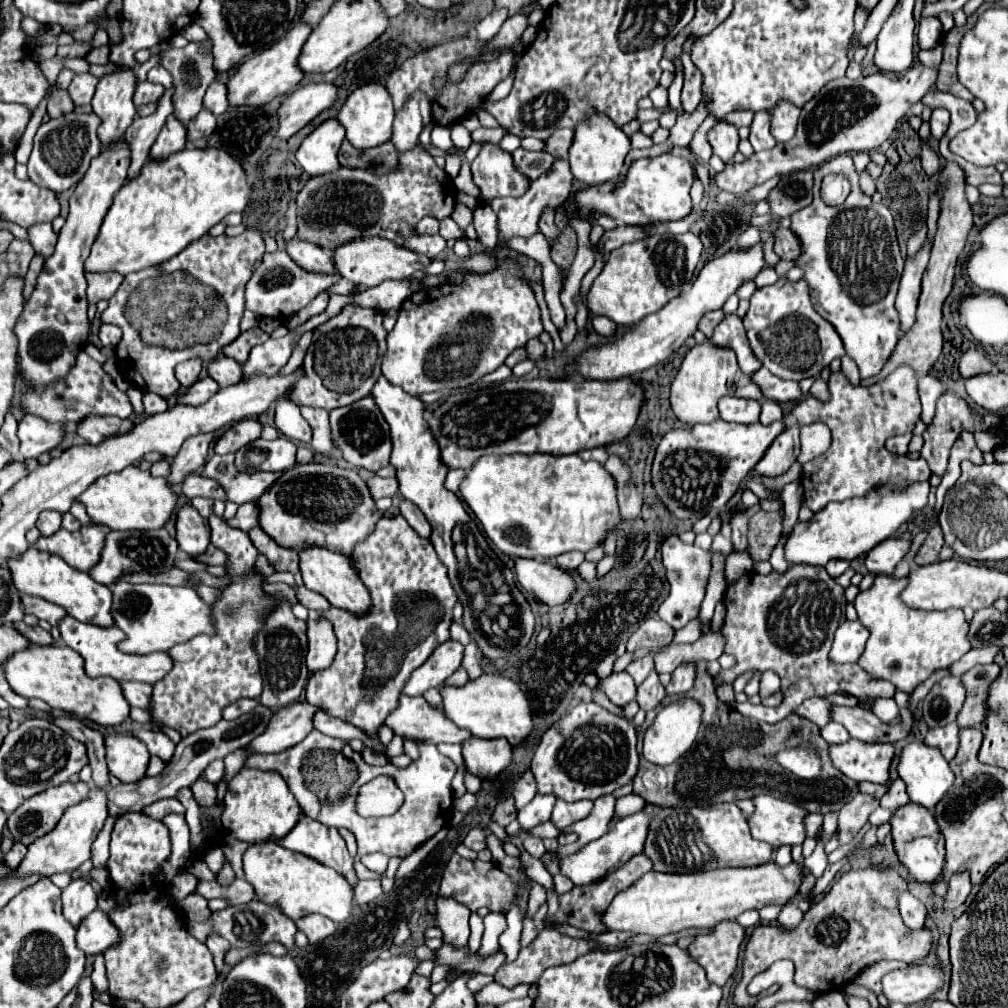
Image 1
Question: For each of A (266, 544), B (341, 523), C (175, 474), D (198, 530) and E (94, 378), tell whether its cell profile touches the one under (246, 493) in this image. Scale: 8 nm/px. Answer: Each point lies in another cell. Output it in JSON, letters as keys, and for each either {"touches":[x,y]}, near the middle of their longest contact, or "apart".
{"A":"apart","B":{"touches":[268,487]},"C":{"touches":[201,466]},"D":"apart","E":"apart"}

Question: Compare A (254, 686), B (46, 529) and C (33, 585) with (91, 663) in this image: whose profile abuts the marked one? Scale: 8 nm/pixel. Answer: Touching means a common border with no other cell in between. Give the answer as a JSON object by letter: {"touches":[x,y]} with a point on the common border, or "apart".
{"A":{"touches":[168,671]},"B":"apart","C":{"touches":[88,622]}}

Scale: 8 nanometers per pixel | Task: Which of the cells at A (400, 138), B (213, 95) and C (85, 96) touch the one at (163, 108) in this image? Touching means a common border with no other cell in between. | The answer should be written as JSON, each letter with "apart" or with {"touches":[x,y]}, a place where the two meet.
{"A":"apart","B":"apart","C":"apart"}

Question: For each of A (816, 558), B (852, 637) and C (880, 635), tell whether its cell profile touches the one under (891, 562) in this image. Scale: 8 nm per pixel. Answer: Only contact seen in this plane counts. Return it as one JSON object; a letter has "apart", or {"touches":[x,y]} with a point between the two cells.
{"A":{"touches":[878,544]},"B":"apart","C":{"touches":[883,574]}}

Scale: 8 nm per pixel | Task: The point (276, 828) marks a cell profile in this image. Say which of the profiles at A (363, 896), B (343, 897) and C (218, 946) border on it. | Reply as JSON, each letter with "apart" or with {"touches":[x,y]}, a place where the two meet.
{"A":"apart","B":{"touches":[263,841]},"C":"apart"}

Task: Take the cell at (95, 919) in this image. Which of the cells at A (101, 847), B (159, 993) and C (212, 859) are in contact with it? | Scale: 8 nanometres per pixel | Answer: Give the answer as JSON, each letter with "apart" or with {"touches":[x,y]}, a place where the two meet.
{"A":"apart","B":{"touches":[117,933]},"C":"apart"}

